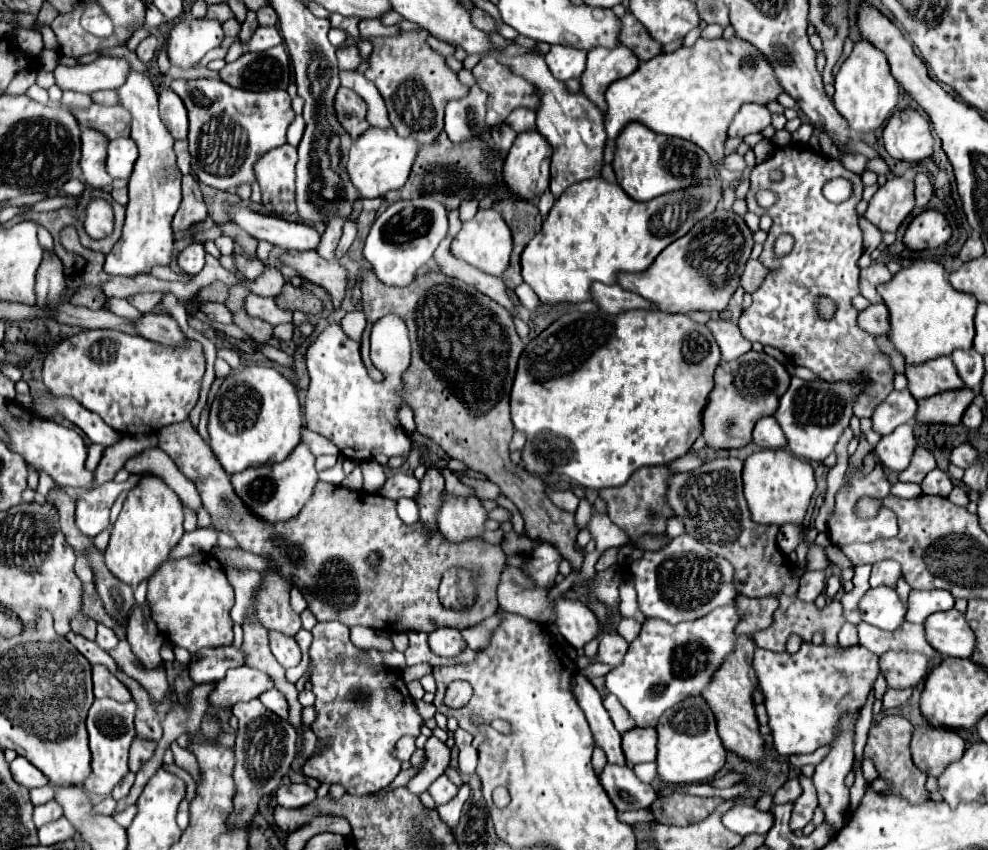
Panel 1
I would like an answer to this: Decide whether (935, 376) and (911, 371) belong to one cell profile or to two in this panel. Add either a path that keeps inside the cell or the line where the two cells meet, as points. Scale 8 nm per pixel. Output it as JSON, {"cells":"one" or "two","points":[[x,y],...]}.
{"cells":"one","points":[[923,370]]}

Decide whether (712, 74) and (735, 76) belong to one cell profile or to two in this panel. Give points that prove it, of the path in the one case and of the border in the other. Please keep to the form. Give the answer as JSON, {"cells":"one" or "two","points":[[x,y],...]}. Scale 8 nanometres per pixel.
{"cells":"one","points":[[724,84]]}

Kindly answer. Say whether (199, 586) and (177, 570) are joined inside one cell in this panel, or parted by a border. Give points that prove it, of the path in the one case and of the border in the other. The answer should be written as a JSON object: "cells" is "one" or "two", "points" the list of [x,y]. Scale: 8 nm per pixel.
{"cells":"one","points":[[199,578]]}

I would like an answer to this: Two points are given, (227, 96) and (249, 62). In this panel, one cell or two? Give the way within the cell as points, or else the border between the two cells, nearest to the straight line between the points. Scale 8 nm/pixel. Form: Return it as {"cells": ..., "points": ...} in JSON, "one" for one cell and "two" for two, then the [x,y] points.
{"cells":"two","points":[[220,78],[222,81],[228,83],[228,85],[246,91],[260,92],[279,88],[286,90]]}

